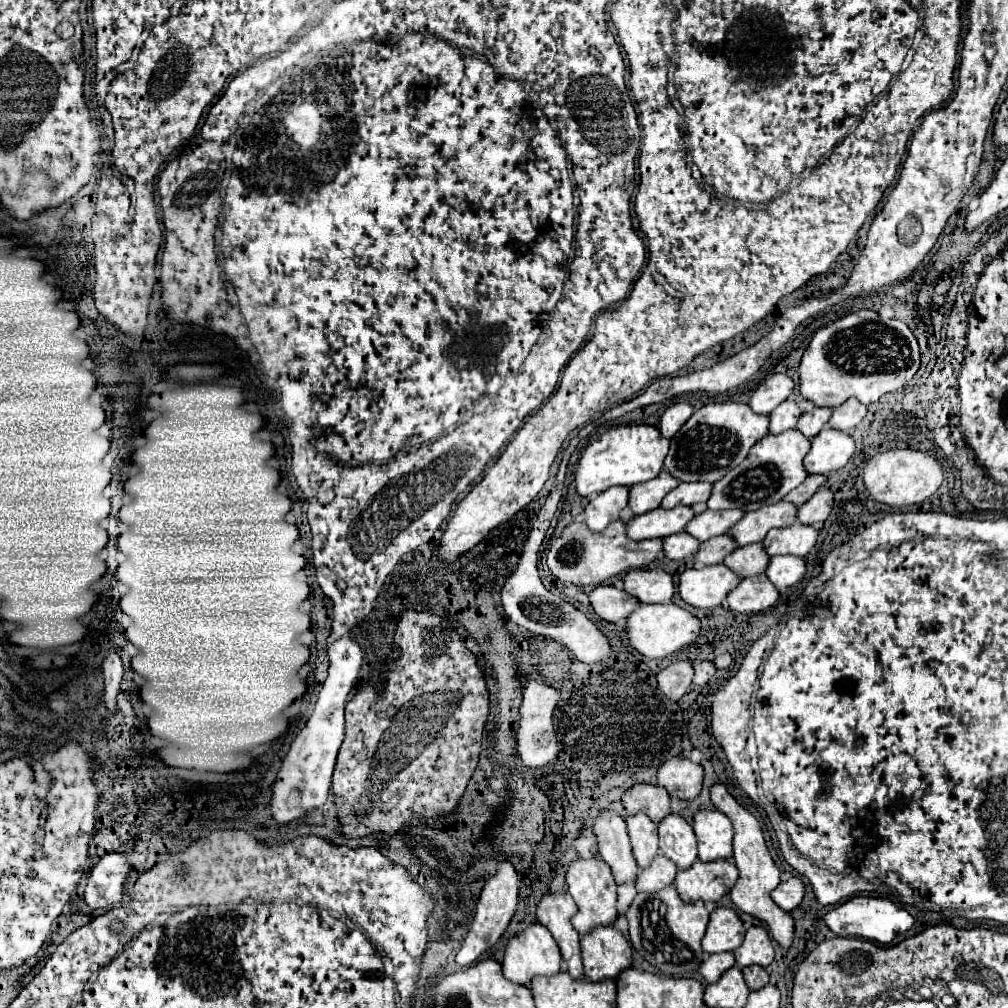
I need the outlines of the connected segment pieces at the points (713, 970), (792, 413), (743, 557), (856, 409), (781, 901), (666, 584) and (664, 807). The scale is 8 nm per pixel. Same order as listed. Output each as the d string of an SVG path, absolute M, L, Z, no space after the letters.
M714 953L702 963L700 975L706 979L706 983L716 983L720 979L720 975L734 965L736 965L736 961L734 961L732 953Z
M786 399L770 415L770 433L776 435L776 433L784 433L788 429L794 429L798 419L800 419L800 415L802 415L802 411L796 405L796 401L794 399Z
M752 543L744 547L736 547L734 553L730 553L724 563L738 575L738 577L752 577L766 571L770 563L770 555L762 547L762 543Z
M848 399L846 403L842 403L834 409L828 425L832 429L840 429L840 431L848 433L864 419L864 415L866 415L866 405L862 405L858 399Z
M792 877L788 881L782 881L774 891L772 891L772 899L778 907L782 907L784 911L792 911L800 905L804 897L804 883L798 877Z
M632 569L624 577L624 589L640 603L668 603L674 595L672 577L662 569Z
M634 785L626 791L622 801L630 815L646 813L654 823L660 823L672 813L670 795L660 785Z

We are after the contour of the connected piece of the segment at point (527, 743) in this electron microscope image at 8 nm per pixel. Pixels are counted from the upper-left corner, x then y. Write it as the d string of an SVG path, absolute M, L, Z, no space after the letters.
M538 679L528 681L528 685L524 689L524 701L520 707L522 721L520 721L520 731L518 731L518 755L528 769L540 769L540 767L552 763L558 757L558 753L562 751L556 731L554 731L554 709L558 705L558 701L560 701L560 689L544 683L544 681L538 681Z

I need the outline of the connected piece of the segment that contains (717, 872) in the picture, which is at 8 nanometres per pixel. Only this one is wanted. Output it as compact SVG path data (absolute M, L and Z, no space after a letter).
M694 861L686 871L676 875L676 891L686 903L694 901L720 901L730 893L738 879L738 869L734 861Z

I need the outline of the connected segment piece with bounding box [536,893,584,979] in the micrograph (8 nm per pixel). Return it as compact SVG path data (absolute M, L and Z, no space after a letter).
M570 893L544 895L538 903L538 921L548 927L556 939L562 957L566 961L566 971L572 979L584 979L582 957L580 957L580 935L572 927L572 917L576 913L576 903Z

